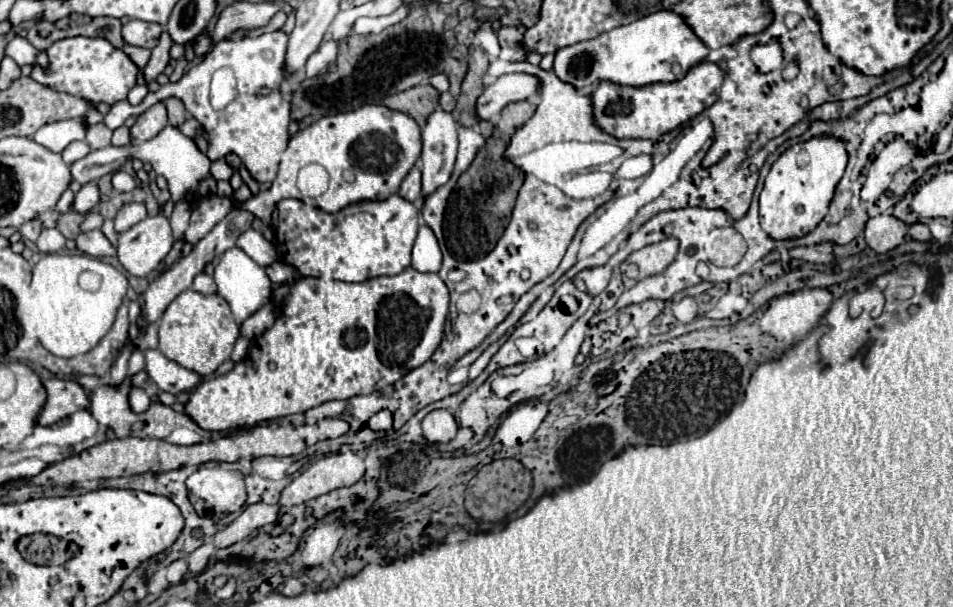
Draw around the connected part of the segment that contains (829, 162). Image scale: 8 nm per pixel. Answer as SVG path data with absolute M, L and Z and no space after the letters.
M836 136L810 138L794 144L780 154L772 164L764 188L760 192L760 224L774 240L798 238L818 226L828 214L828 204L834 196L848 162L848 150L844 140Z

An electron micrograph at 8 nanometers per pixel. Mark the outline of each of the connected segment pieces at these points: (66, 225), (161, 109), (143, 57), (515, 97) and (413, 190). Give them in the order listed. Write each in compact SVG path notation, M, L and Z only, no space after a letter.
M68 212L62 214L58 220L58 230L66 236L66 238L74 238L78 234L78 214L76 212Z
M158 102L158 104L154 104L152 108L148 108L146 112L142 112L138 116L134 126L130 128L130 134L132 134L134 140L142 140L144 142L144 140L154 138L166 124L168 124L166 106L164 106L164 102Z
M124 46L122 50L132 58L132 62L134 62L138 68L144 68L144 66L146 66L146 62L148 62L148 58L150 58L150 52L148 52L148 50L144 50L144 48Z
M506 74L494 84L486 86L476 100L476 114L480 120L494 122L502 108L510 102L532 100L538 90L538 80L528 74Z
M414 166L414 168L406 174L406 178L404 178L402 184L400 184L398 194L400 194L402 198L410 200L410 202L414 202L414 200L418 200L418 198L422 196L422 174L420 174L420 168L418 168L418 166Z

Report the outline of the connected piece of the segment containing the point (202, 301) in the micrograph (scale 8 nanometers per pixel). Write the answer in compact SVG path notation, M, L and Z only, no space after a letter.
M184 290L180 296L176 296L166 308L164 316L156 322L156 326L160 336L158 350L166 358L178 362L182 368L200 374L202 378L214 374L216 368L230 358L234 342L240 336L240 330L232 320L228 302L218 294L206 296L196 290Z

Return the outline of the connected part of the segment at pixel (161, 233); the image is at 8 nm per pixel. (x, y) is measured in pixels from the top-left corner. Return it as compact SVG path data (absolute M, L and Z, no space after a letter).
M164 214L148 216L118 234L118 260L132 276L148 276L166 258L172 242L168 218Z

